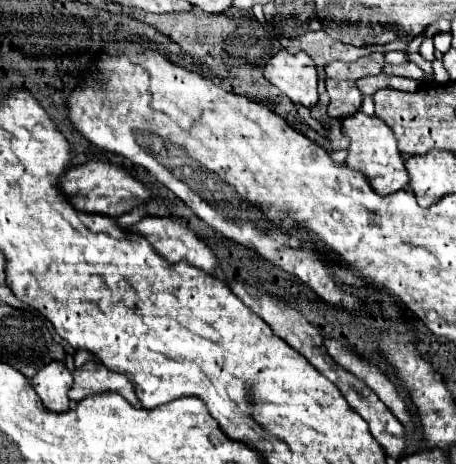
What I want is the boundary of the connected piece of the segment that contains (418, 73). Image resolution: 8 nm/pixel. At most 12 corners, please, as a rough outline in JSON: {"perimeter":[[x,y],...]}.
{"perimeter":[[415,63],[385,65],[383,73],[421,81],[423,71]]}

